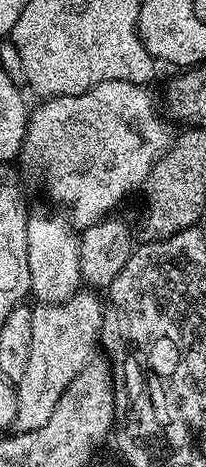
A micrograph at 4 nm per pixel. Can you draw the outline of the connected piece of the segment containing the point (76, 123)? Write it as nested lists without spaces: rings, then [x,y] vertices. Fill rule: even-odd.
[[[105,81],[78,95],[41,99],[38,107],[28,112],[20,162],[41,170],[46,193],[73,210],[71,222],[74,228],[84,229],[106,218],[116,203],[123,202],[125,195],[144,184],[158,159],[173,146],[175,134],[169,128],[170,120],[159,110],[158,100],[157,103],[153,100],[149,90],[148,86],[139,83]]]

